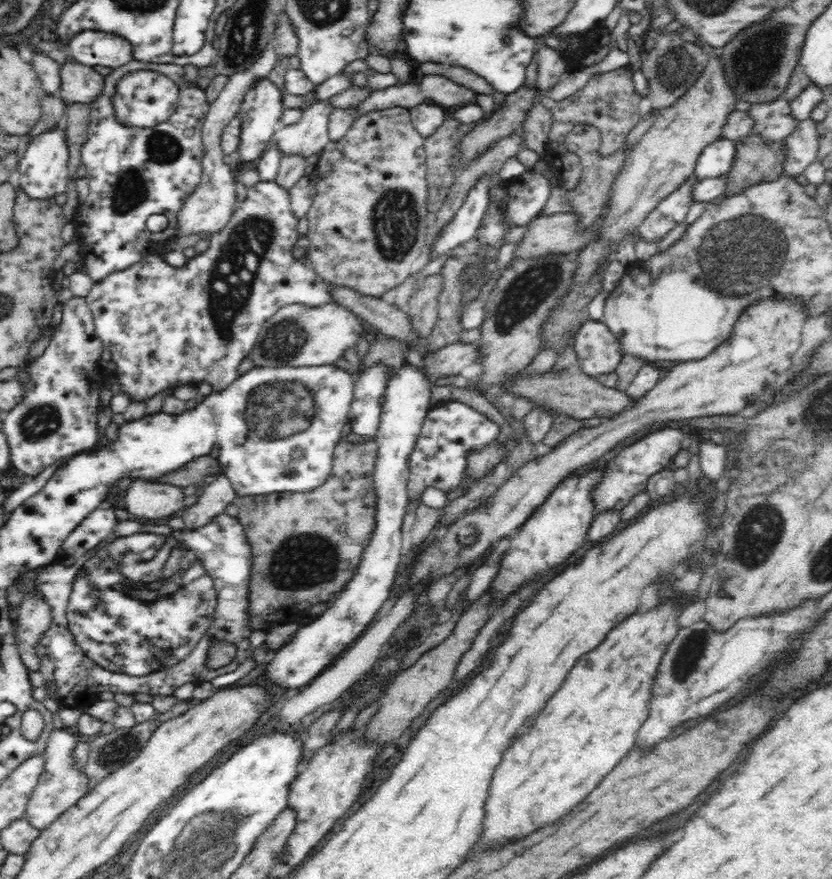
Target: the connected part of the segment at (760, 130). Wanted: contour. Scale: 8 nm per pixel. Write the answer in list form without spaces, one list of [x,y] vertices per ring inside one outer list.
[[[783,97],[772,104],[754,104],[747,114],[753,119],[753,134],[770,145],[779,145],[794,132],[798,121],[790,115],[790,106]]]

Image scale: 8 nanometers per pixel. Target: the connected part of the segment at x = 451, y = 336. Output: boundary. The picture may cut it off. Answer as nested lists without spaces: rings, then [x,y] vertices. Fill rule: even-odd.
[[[471,256],[448,259],[443,265],[443,289],[441,290],[438,302],[438,320],[427,336],[424,343],[424,353],[426,355],[449,344],[454,344],[460,340],[462,328],[463,306],[460,302],[462,298],[462,281],[460,276],[464,272],[464,266],[470,262]]]

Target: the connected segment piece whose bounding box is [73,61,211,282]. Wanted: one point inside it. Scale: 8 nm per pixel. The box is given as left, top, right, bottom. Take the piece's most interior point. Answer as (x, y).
(133, 174)

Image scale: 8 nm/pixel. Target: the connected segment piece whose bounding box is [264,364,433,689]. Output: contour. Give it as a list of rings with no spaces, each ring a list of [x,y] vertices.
[[[407,364],[389,379],[378,430],[374,434],[374,440],[379,445],[375,460],[376,528],[372,530],[371,541],[364,550],[356,574],[341,590],[338,598],[330,601],[329,608],[322,615],[299,627],[282,648],[272,652],[264,672],[273,689],[280,686],[298,688],[314,680],[318,672],[330,666],[336,656],[368,628],[368,624],[374,620],[374,614],[378,614],[382,604],[388,600],[404,551],[402,522],[410,502],[407,489],[408,457],[420,436],[430,406],[432,386],[424,371]]]

